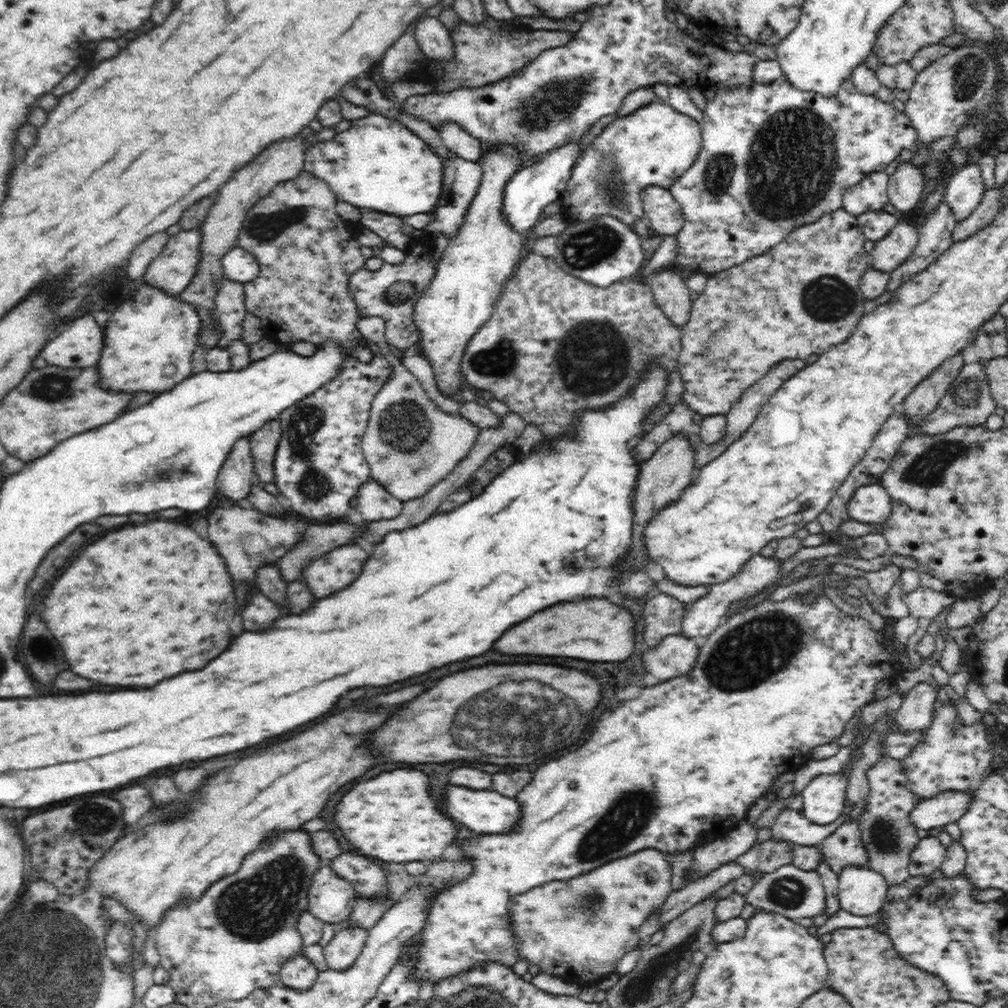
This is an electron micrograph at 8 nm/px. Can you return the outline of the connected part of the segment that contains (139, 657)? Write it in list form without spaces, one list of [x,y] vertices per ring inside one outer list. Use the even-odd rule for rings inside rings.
[[[156,520],[156,522],[150,522],[150,524],[138,524],[138,526],[128,526],[128,528],[122,528],[122,530],[118,530],[118,532],[110,532],[110,534],[106,534],[102,540],[98,540],[98,542],[94,542],[94,544],[90,544],[74,562],[72,562],[72,566],[52,584],[52,588],[50,588],[50,592],[48,592],[48,596],[44,598],[44,612],[42,612],[42,616],[48,620],[46,624],[48,624],[48,628],[50,628],[50,632],[52,632],[52,636],[62,644],[62,648],[64,648],[64,654],[66,654],[66,660],[68,660],[68,664],[70,664],[70,668],[72,668],[72,672],[76,672],[76,674],[80,674],[80,676],[84,676],[84,678],[90,678],[92,682],[96,682],[96,684],[106,684],[106,686],[138,686],[138,688],[152,688],[154,684],[158,684],[158,682],[162,682],[162,680],[166,680],[166,678],[172,678],[172,676],[176,676],[176,674],[180,674],[180,672],[192,672],[192,670],[198,670],[198,668],[204,668],[214,656],[218,656],[218,654],[222,654],[228,646],[230,646],[230,624],[232,624],[232,620],[234,620],[234,616],[236,616],[237,621],[237,612],[240,610],[240,605],[237,603],[237,598],[235,595],[235,588],[233,585],[233,579],[231,578],[231,574],[229,570],[226,570],[226,564],[224,564],[224,560],[222,560],[222,556],[216,552],[216,548],[208,542],[208,540],[204,540],[204,538],[200,538],[192,528],[188,528],[188,526],[184,526],[184,524],[176,524],[176,522],[166,522],[166,520]]]

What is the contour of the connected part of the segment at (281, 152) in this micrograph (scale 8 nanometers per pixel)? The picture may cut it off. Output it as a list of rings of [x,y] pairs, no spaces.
[[[302,134],[283,141],[276,141],[270,148],[266,148],[254,162],[250,162],[246,168],[236,172],[217,191],[215,202],[211,204],[204,222],[198,226],[201,232],[201,260],[196,277],[182,292],[178,292],[181,301],[189,302],[197,310],[198,317],[202,320],[202,331],[199,336],[198,346],[210,350],[217,346],[224,332],[222,328],[215,330],[209,328],[211,321],[220,327],[218,311],[216,311],[216,295],[221,287],[221,280],[225,278],[222,257],[236,246],[243,220],[248,211],[265,195],[276,187],[278,183],[296,179],[304,171],[305,155],[308,154],[308,146],[302,142]]]

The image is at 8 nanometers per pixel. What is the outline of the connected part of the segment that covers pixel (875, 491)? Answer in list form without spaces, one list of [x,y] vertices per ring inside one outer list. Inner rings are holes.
[[[880,484],[862,485],[847,504],[851,519],[870,524],[882,523],[891,515],[891,498]]]

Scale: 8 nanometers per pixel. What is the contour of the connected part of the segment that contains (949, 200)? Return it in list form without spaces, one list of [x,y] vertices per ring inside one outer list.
[[[974,163],[957,170],[946,183],[943,202],[950,207],[954,221],[959,223],[974,212],[983,197],[985,186],[980,167]]]

